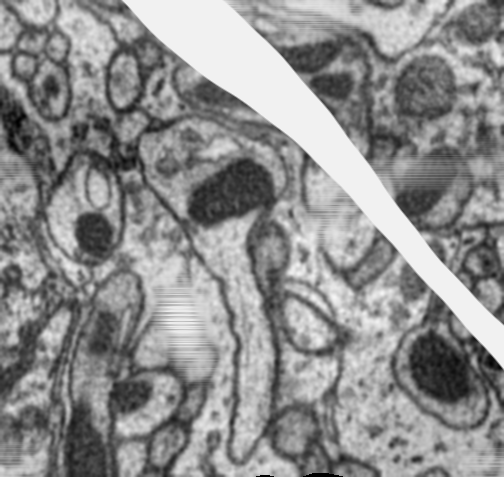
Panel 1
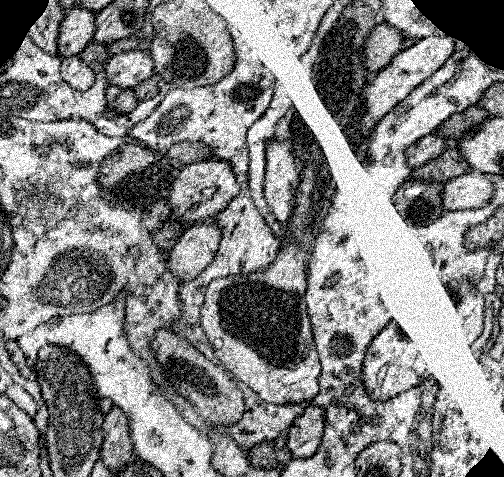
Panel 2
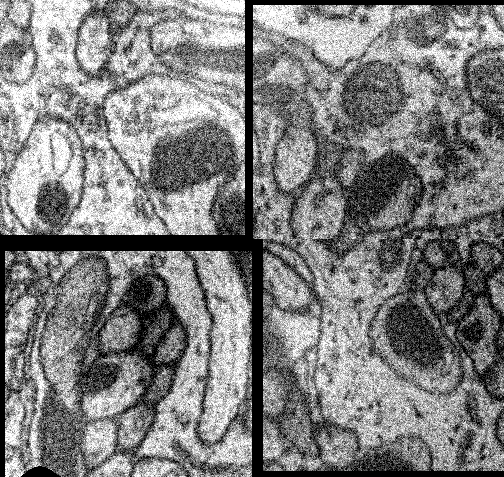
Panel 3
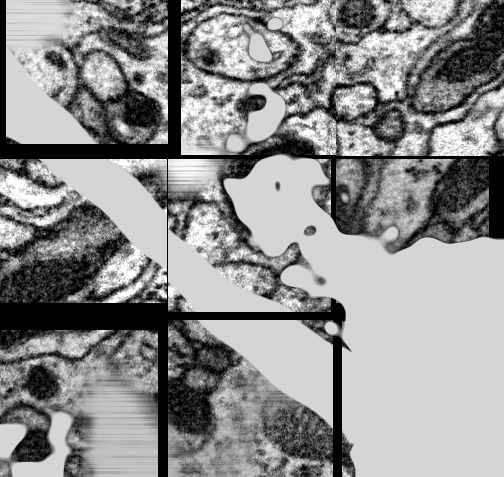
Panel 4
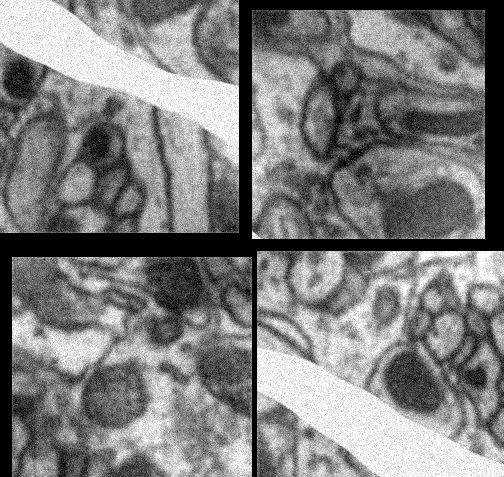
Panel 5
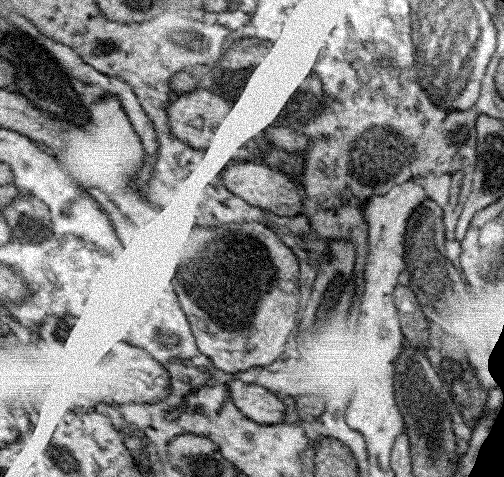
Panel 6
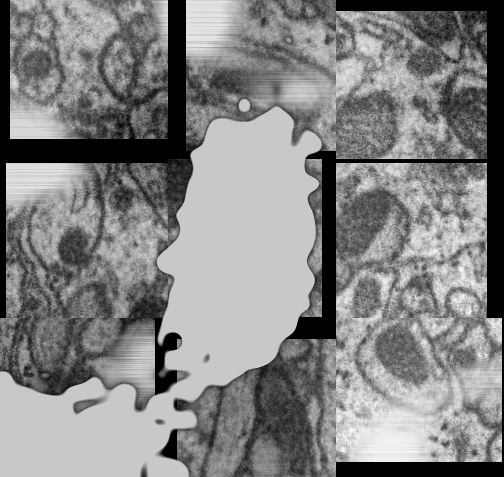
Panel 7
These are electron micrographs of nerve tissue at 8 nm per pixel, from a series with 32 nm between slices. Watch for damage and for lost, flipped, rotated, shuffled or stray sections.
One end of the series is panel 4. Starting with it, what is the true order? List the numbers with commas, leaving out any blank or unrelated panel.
4, 2, 6, 7, 5, 3, 1

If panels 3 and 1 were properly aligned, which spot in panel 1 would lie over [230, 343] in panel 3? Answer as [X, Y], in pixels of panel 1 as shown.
[256, 365]

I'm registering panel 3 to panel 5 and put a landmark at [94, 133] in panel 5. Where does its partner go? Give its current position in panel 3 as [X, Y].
[136, 282]

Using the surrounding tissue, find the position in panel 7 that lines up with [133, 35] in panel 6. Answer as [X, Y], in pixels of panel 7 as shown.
[355, 329]

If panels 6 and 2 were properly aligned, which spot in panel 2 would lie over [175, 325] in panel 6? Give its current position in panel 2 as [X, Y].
[326, 338]

